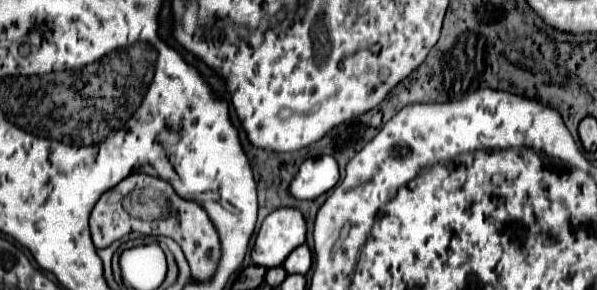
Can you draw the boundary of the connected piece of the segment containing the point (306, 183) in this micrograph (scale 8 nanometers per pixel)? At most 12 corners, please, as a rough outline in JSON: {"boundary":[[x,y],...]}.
{"boundary":[[334,157],[304,159],[288,185],[294,199],[316,199],[338,183]]}

